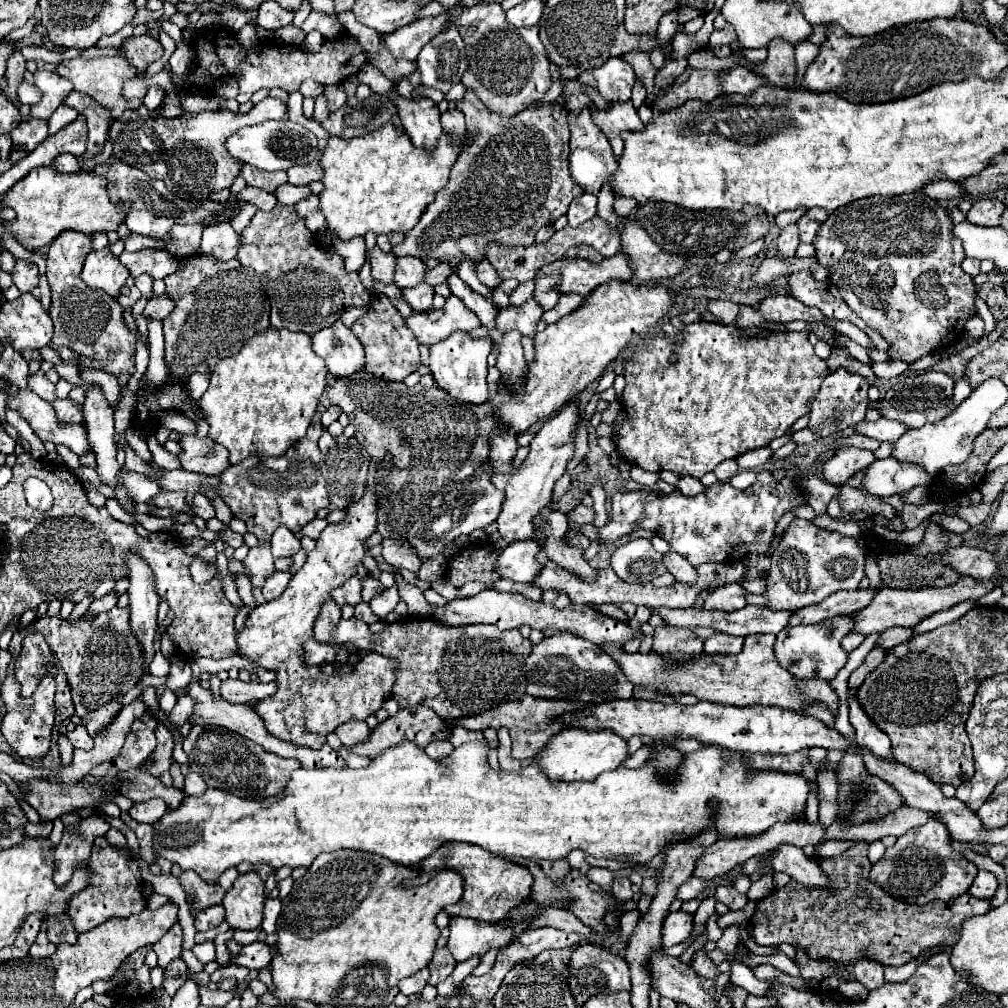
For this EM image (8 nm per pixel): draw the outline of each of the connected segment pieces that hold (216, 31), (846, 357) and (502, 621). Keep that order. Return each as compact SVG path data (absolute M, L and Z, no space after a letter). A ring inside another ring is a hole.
M212 28L212 30L202 30L198 32L194 40L194 52L196 52L196 82L192 80L194 86L212 86L216 78L222 78L224 74L240 74L238 80L238 102L244 104L252 98L252 94L260 88L282 88L286 92L296 92L300 84L310 78L322 86L330 84L340 84L344 78L358 74L364 64L376 66L388 80L398 82L402 78L408 78L414 70L418 70L418 64L414 60L404 60L404 58L394 58L390 50L384 46L380 40L380 50L376 54L366 52L360 42L344 34L340 38L324 40L322 48L314 54L304 52L302 48L296 46L278 46L278 44L267 44L258 42L252 48L244 48L236 38L228 34L228 30L222 28Z
M834 350L832 356L826 360L826 364L828 364L828 370L830 370L830 372L834 372L834 370L838 370L838 368L842 368L842 366L844 366L846 370L850 368L850 372L856 372L856 374L864 376L870 386L876 386L876 382L878 382L878 378L876 378L876 374L872 372L872 368L866 366L866 364L862 364L862 362L858 362L856 358L852 358L852 356L848 354L848 350Z
M482 590L480 594L464 600L452 600L448 606L438 608L432 618L440 618L440 622L448 622L448 626L468 626L468 624L494 624L498 630L512 630L520 628L522 624L528 624L536 630L556 628L556 630L570 630L572 634L578 634L586 640L592 640L594 644L606 644L606 642L618 642L624 644L632 638L632 628L620 620L608 618L596 610L592 610L586 604L568 604L566 608L554 608L550 604L534 602L524 598L522 594L504 594L498 590Z

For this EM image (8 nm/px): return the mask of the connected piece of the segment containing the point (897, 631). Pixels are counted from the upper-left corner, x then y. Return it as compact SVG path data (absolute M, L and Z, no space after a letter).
M894 626L894 628L888 628L886 632L882 632L878 644L884 646L886 650L898 646L898 644L906 644L914 638L914 628L904 628L904 626Z

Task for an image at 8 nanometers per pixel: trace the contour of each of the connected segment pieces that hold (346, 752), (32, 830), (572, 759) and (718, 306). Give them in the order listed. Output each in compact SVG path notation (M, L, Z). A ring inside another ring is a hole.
M344 745L341 746L341 748L338 750L338 753L350 768L364 768L370 764L369 758L353 754L350 749Z
M40 822L40 824L26 824L24 826L24 832L26 834L32 834L32 838L34 836L50 836L50 832L52 832L52 822Z
M564 728L560 736L548 742L548 748L534 758L550 780L594 780L606 770L616 770L628 758L628 742L612 730L588 732L584 728Z
M710 300L708 302L708 310L716 316L722 318L724 324L734 324L734 318L738 316L738 304L734 302L724 302L724 300Z

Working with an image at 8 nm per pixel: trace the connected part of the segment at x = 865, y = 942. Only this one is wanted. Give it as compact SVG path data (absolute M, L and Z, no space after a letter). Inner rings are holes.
M866 842L854 844L836 858L820 858L820 868L832 878L832 882L836 882L838 892L830 896L818 890L804 890L798 882L774 888L770 896L760 900L750 922L754 928L754 940L760 946L788 942L808 950L812 958L828 958L832 962L842 962L848 968L852 968L854 960L860 956L872 956L884 966L902 966L926 948L940 944L954 946L962 922L986 914L992 908L988 898L974 898L968 892L948 902L930 902L928 906L910 906L892 900L892 896L884 894L880 886L870 884L868 880L872 864L868 860Z

